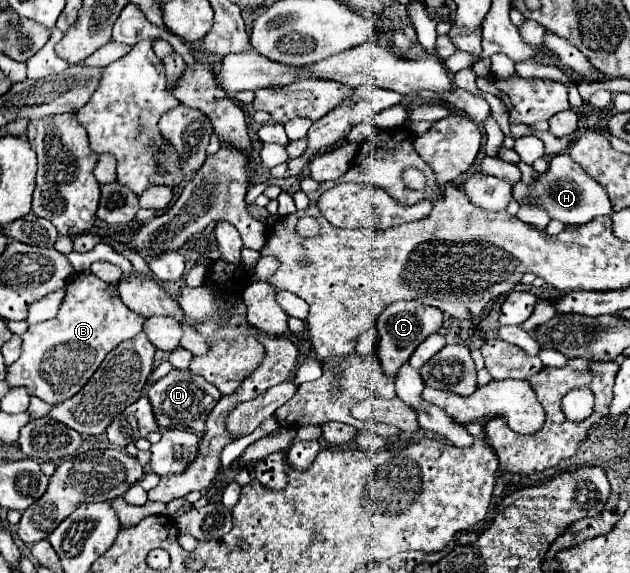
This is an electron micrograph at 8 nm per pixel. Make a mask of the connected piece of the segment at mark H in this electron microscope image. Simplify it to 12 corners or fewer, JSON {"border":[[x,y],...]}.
{"border":[[566,152],[532,184],[520,206],[544,208],[564,226],[612,214],[604,186]]}

